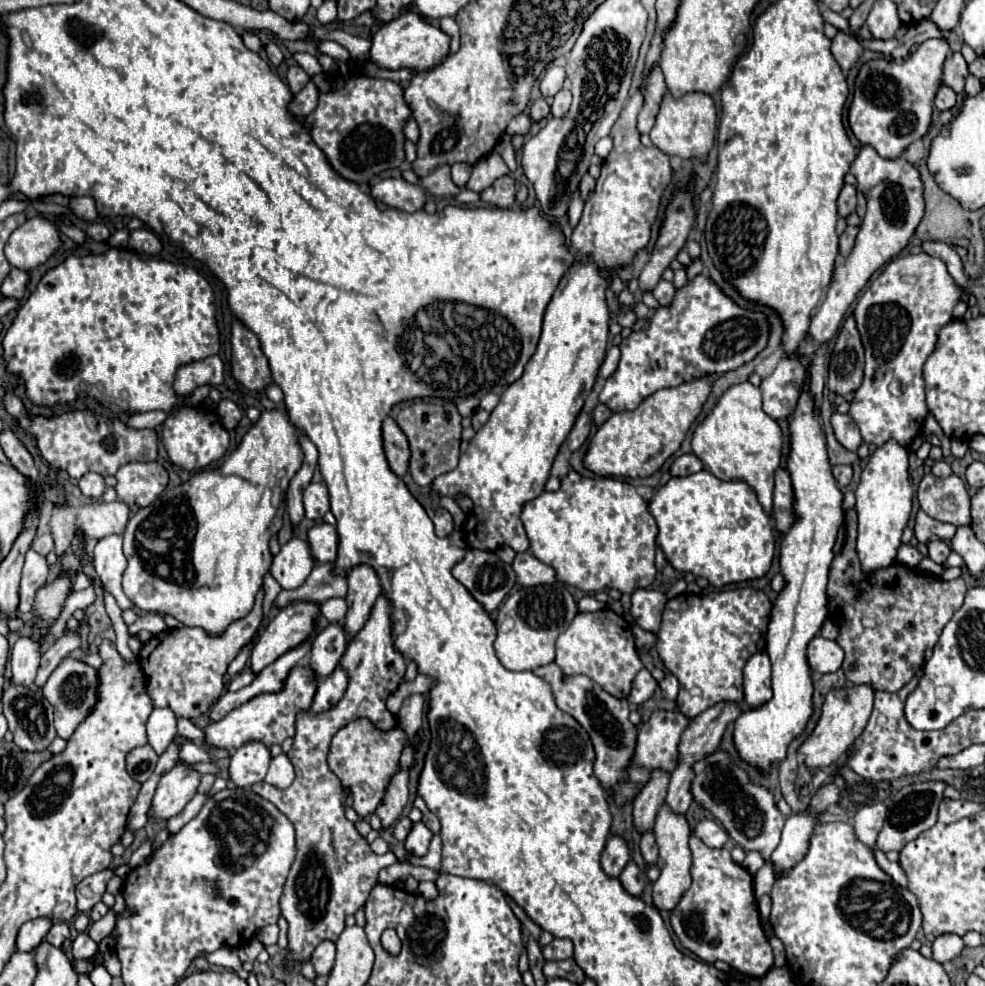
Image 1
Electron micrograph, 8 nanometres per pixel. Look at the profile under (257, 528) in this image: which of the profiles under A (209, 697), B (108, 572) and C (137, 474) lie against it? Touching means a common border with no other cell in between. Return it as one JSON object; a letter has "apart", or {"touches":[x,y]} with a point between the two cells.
{"A":{"touches":[229,624]},"B":{"touches":[123,572]},"C":{"touches":[152,501]}}

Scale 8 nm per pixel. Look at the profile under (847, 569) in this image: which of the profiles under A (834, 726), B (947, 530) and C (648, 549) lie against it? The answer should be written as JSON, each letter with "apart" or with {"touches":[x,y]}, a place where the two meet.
{"A":{"touches":[866,683]},"B":"apart","C":"apart"}

